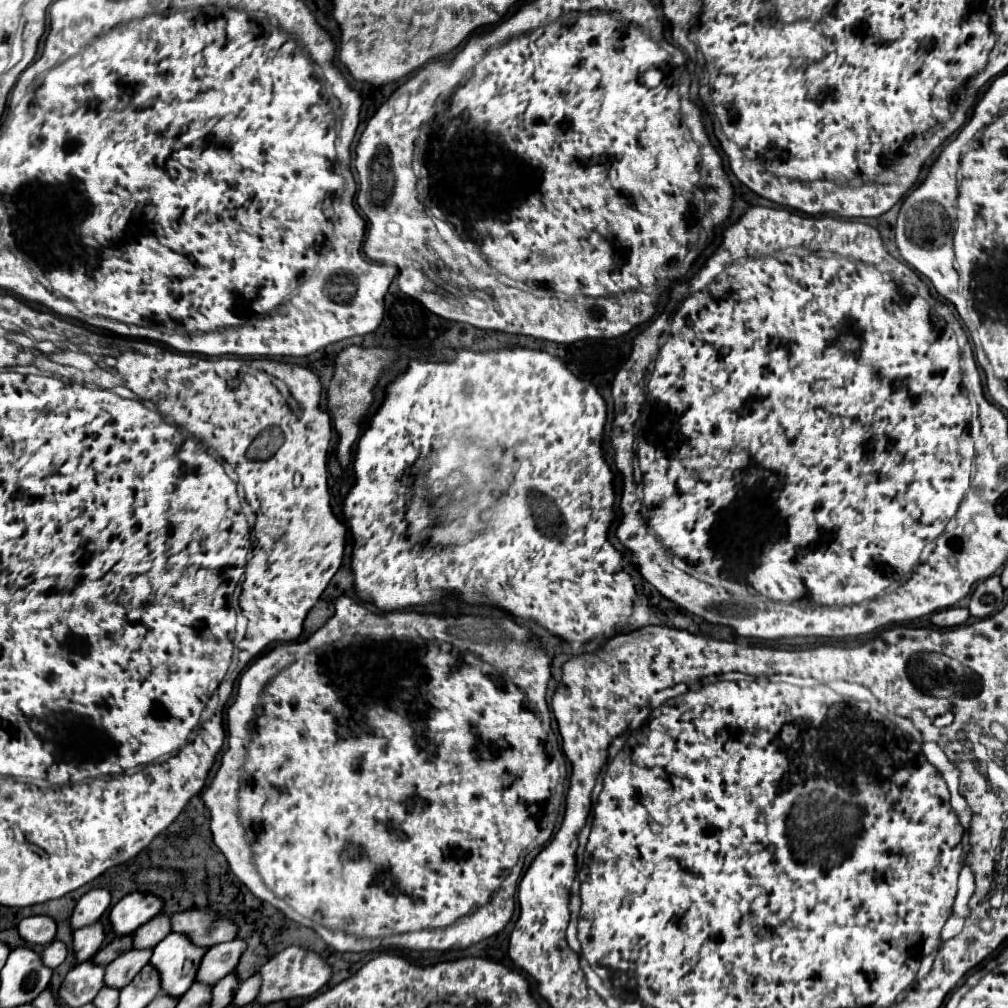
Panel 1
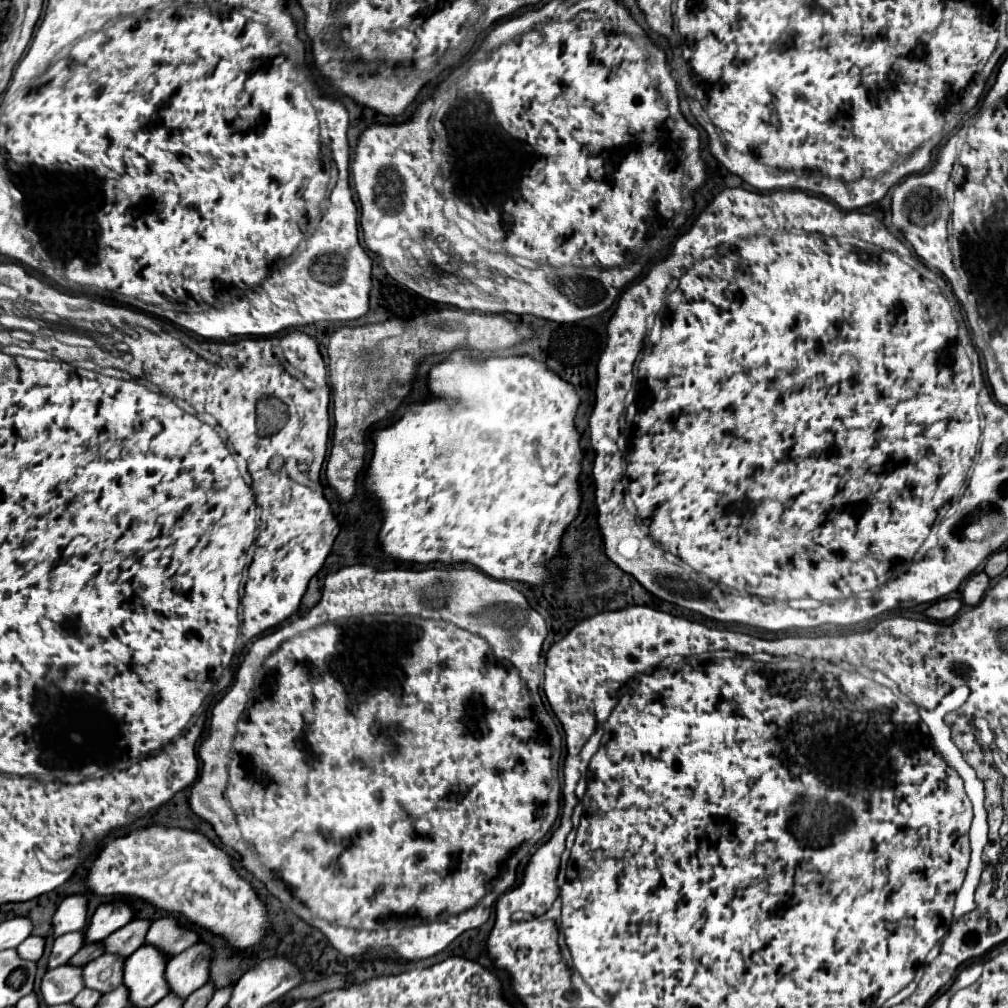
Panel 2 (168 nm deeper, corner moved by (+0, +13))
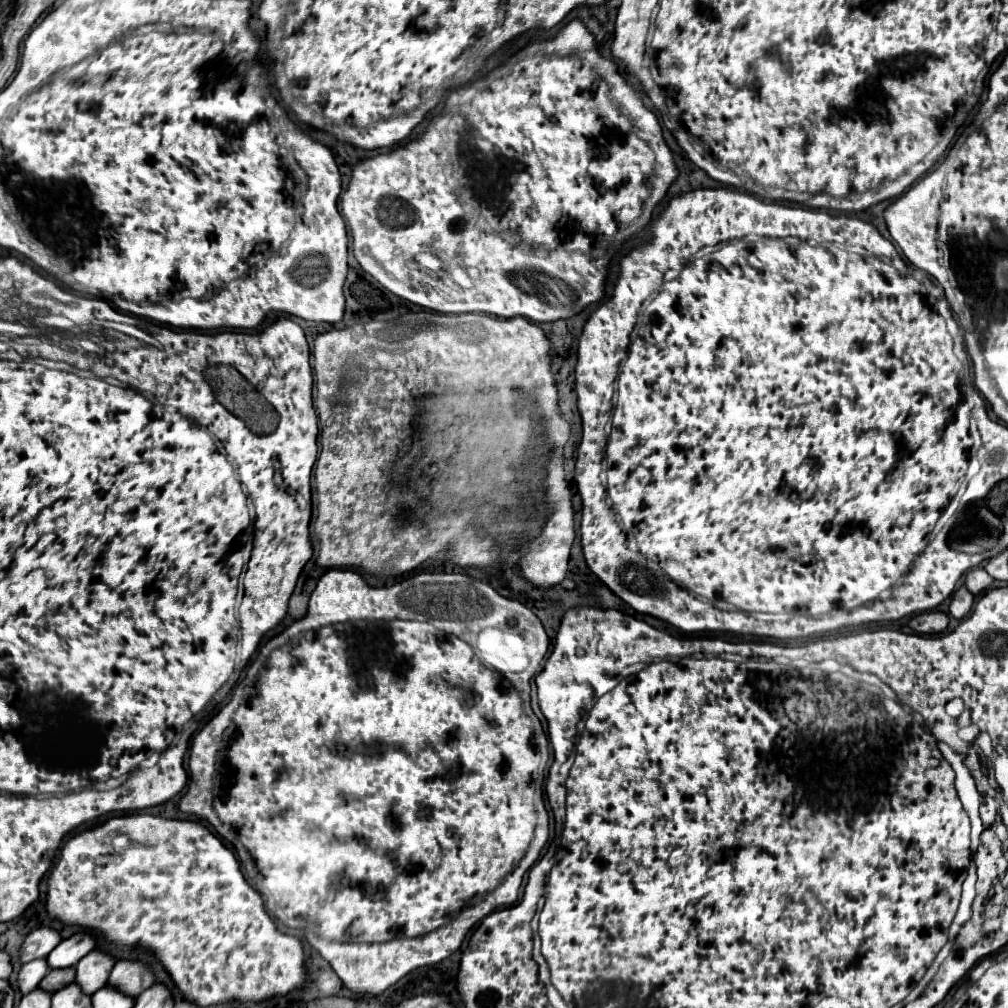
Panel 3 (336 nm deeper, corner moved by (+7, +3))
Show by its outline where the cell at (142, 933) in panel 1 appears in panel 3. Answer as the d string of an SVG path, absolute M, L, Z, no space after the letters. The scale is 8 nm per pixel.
M90 951L86 957L82 957L80 963L76 963L76 977L74 983L86 993L92 995L94 991L102 989L106 985L106 977L114 967L114 959L102 951Z

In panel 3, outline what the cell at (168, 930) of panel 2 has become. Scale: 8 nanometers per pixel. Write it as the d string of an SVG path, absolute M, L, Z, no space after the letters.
M118 961L106 981L108 987L122 991L128 997L138 997L142 991L152 987L152 983L154 983L152 971L142 963L132 961Z

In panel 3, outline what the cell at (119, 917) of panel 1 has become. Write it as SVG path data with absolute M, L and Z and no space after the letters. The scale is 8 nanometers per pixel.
M76 933L64 941L58 943L58 947L54 947L54 951L50 951L50 955L46 957L46 963L50 969L66 969L66 967L74 967L84 955L88 955L94 949L96 939L88 933Z

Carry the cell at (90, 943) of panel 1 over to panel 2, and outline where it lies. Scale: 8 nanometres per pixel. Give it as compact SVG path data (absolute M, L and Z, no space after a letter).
M73 931L73 933L65 933L61 937L55 939L51 957L49 957L49 969L59 967L69 963L69 959L85 945L85 937L83 931Z

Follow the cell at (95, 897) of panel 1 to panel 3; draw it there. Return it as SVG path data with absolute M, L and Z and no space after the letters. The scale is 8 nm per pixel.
M40 927L40 929L32 931L30 935L26 935L26 939L20 947L20 963L28 963L32 959L46 957L58 943L60 943L60 935L58 935L58 931L54 931L50 927Z

